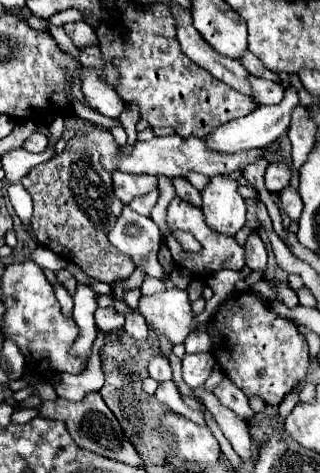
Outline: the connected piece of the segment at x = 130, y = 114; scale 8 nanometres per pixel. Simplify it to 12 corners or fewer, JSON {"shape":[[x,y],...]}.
{"shape":[[133,104],[119,116],[127,130],[125,148],[137,140],[139,108]]}

